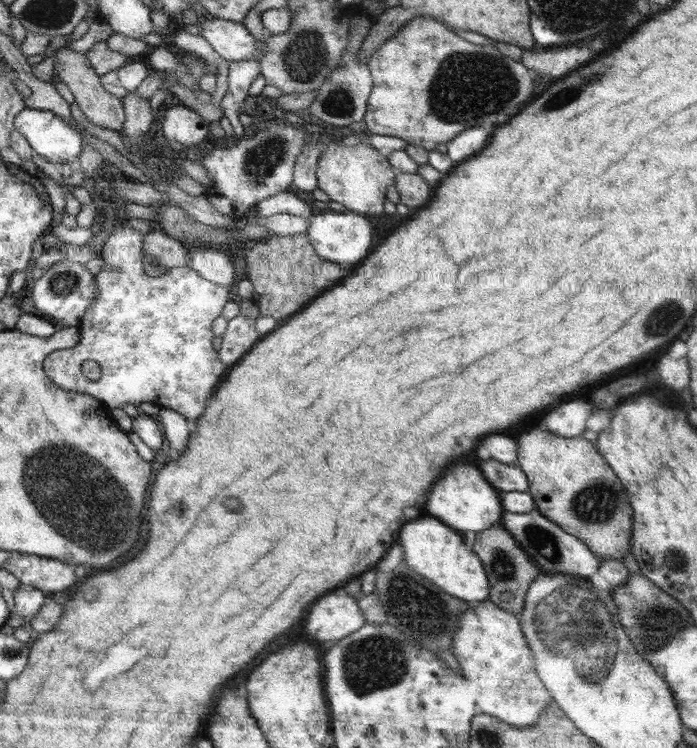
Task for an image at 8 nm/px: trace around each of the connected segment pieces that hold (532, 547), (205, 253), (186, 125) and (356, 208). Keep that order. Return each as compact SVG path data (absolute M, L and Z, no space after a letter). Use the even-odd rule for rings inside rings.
M536 508L527 514L505 513L502 527L513 534L521 542L522 548L539 565L542 572L551 574L571 575L588 580L599 571L600 560L580 538L565 532L556 522L540 513Z
M199 245L196 251L188 252L188 261L190 267L214 284L228 288L236 282L234 261L218 251L218 247Z
M168 102L168 110L162 122L162 134L167 140L174 140L184 145L184 148L198 148L208 138L208 130L204 120L184 106L173 106Z
M345 138L332 139L319 157L318 169L316 170L317 188L324 190L332 201L340 202L346 207L346 210L361 215L382 214L384 212L383 206L387 198L386 187L394 185L395 176L401 172L389 164L388 158L380 154L366 140L351 145L351 139L346 140Z

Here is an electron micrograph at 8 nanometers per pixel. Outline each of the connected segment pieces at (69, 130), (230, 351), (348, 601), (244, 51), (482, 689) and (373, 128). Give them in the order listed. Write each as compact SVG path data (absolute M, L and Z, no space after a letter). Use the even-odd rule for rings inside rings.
M26 108L16 115L15 129L49 162L70 165L82 152L82 134L54 112Z
M240 314L228 321L221 348L218 350L218 358L225 365L232 367L238 364L245 354L248 354L248 350L256 342L261 342L263 337L256 330L255 318Z
M340 589L338 594L334 592L318 600L306 616L306 634L320 642L341 642L346 636L360 630L365 626L365 615L357 599L358 597Z
M222 18L204 20L198 24L200 36L204 37L214 51L231 62L256 60L260 62L267 50L267 38L255 38L240 21Z
M486 600L480 606L470 608L460 618L460 622L462 624L460 624L460 630L456 632L452 652L454 652L456 660L460 662L462 674L478 684L476 706L480 706L482 713L496 716L516 728L534 726L541 718L542 712L550 707L550 704L555 700L536 673L536 664L533 664L533 650L528 648L524 629L521 627L521 617Z
M428 16L411 19L409 23L401 28L401 31L399 31L396 36L393 36L390 40L386 40L384 44L377 48L377 51L370 57L367 66L373 78L373 88L367 101L366 114L364 117L367 133L402 138L407 140L409 144L421 146L429 151L436 150L436 147L438 147L440 143L448 144L452 142L452 140L460 135L461 132L464 132L466 128L482 127L491 133L495 129L495 126L508 123L513 116L516 116L516 114L520 112L520 108L526 106L526 102L529 102L528 98L530 98L532 88L534 88L534 82L532 82L532 76L530 76L532 71L528 70L520 61L506 57L505 54L500 53L495 46L472 44L472 42L460 38L458 34L454 34L452 30L448 30L444 24L440 24L440 21L430 19Z

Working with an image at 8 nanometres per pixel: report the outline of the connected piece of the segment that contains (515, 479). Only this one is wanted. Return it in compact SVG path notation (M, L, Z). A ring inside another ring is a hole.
M481 460L480 469L485 473L486 480L499 491L526 492L529 490L529 477L518 466L510 466L498 460Z

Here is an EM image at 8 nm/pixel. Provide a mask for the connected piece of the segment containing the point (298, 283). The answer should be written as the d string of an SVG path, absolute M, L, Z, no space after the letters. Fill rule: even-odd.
M307 232L296 236L278 236L272 234L257 240L254 247L247 250L247 279L254 286L251 301L260 310L259 316L272 316L278 322L298 312L302 306L322 296L326 290L336 286L344 272L340 264L328 262L313 246Z

